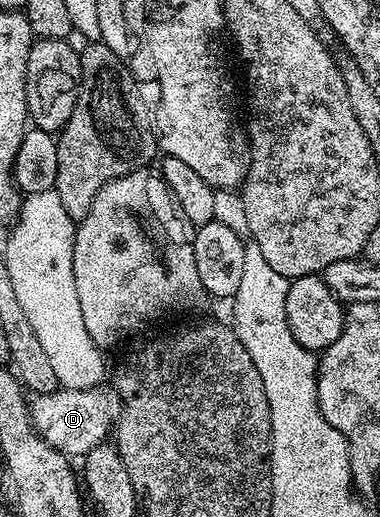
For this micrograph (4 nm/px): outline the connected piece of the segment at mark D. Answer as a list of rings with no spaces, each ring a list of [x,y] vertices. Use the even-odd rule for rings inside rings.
[[[65,390],[36,395],[28,403],[30,420],[45,442],[61,454],[84,456],[110,437],[115,426],[115,398],[105,390]]]

